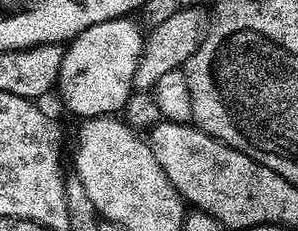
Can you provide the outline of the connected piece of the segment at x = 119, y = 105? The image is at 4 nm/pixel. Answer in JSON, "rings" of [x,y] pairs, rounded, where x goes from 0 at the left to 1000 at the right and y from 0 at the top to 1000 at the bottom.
{"rings":[[[426,69],[309,104],[211,212],[188,407],[262,519],[393,498],[436,424],[483,195],[480,117],[450,87]]]}

